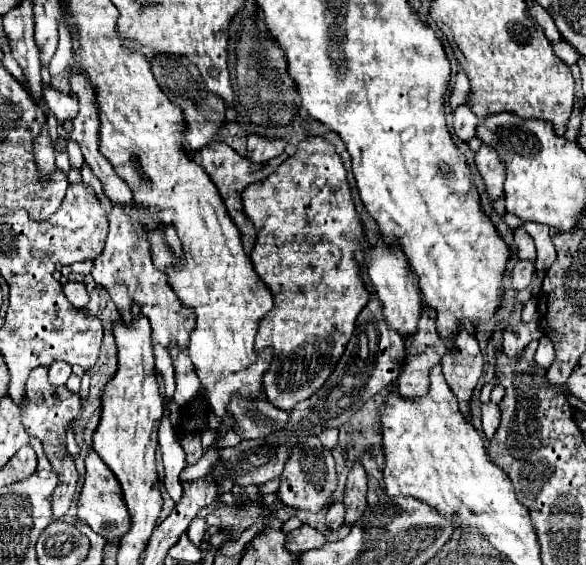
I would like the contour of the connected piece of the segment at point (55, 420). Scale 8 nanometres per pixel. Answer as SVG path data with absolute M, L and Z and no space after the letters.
M35 367L29 373L29 379L25 383L25 403L21 407L21 417L23 417L23 427L29 435L41 439L43 449L47 459L51 461L53 469L59 475L59 485L53 493L53 513L55 519L59 519L61 515L67 513L73 493L75 493L75 485L77 485L77 469L73 463L73 457L67 451L67 443L65 443L65 435L69 429L69 423L79 415L81 403L79 403L79 395L67 391L67 387L53 387L47 379L47 367Z

